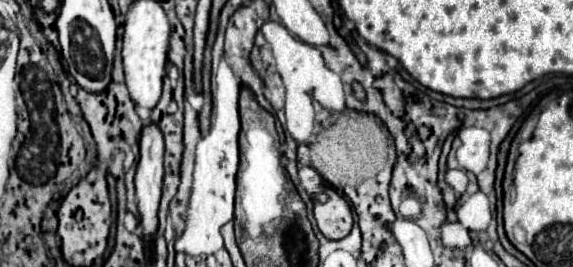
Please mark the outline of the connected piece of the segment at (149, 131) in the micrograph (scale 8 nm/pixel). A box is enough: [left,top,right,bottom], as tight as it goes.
[135,123,163,241]

